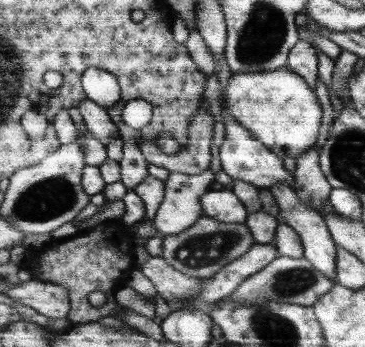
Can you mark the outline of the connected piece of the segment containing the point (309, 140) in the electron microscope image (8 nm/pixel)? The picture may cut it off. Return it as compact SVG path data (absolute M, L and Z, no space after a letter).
M287 67L261 73L236 73L224 89L226 113L282 162L287 158L297 160L315 145L323 123L322 105L305 80Z

